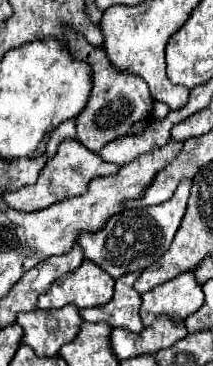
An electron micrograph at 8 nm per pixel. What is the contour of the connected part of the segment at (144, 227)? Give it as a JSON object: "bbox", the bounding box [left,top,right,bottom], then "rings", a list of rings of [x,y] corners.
{"bbox":[78,179,192,277],"rings":[[[184,179],[172,199],[166,203],[150,205],[150,207],[138,207],[138,209],[126,209],[120,215],[114,215],[106,227],[98,233],[82,233],[78,237],[78,243],[84,249],[84,255],[88,261],[100,265],[110,277],[118,277],[130,271],[146,269],[152,263],[156,263],[166,249],[170,249],[170,243],[180,227],[180,221],[186,211],[186,201],[190,193],[192,181]]]}

